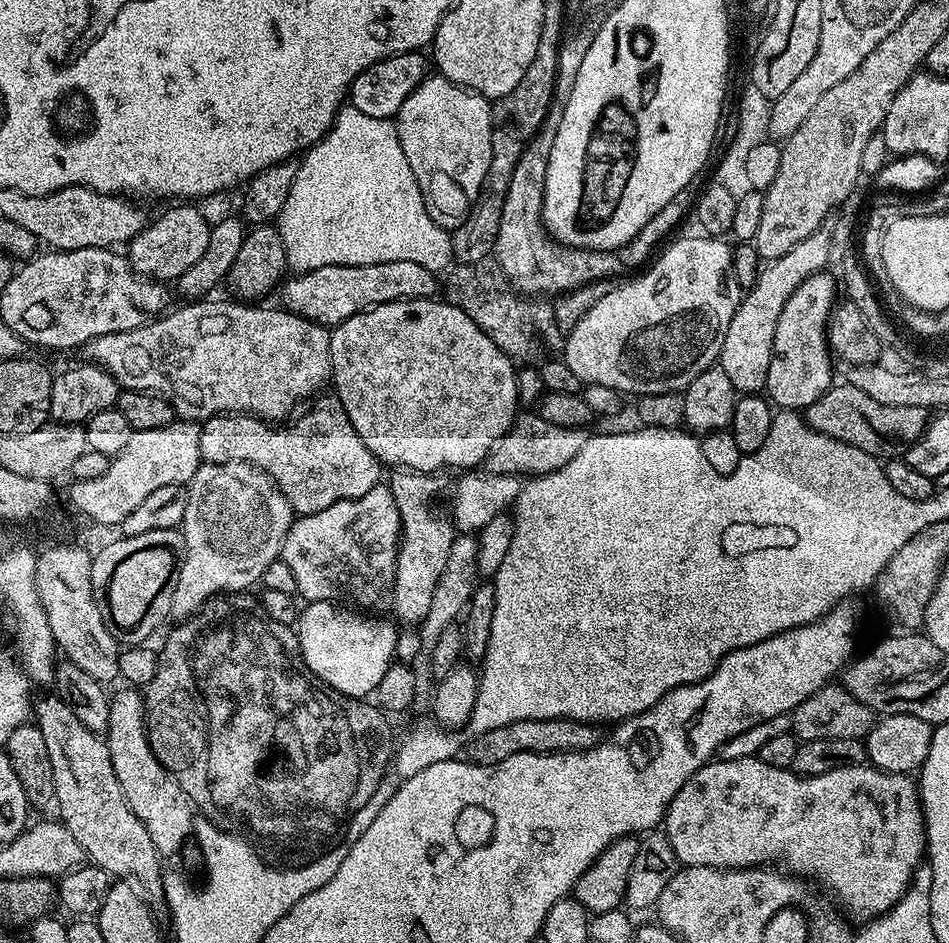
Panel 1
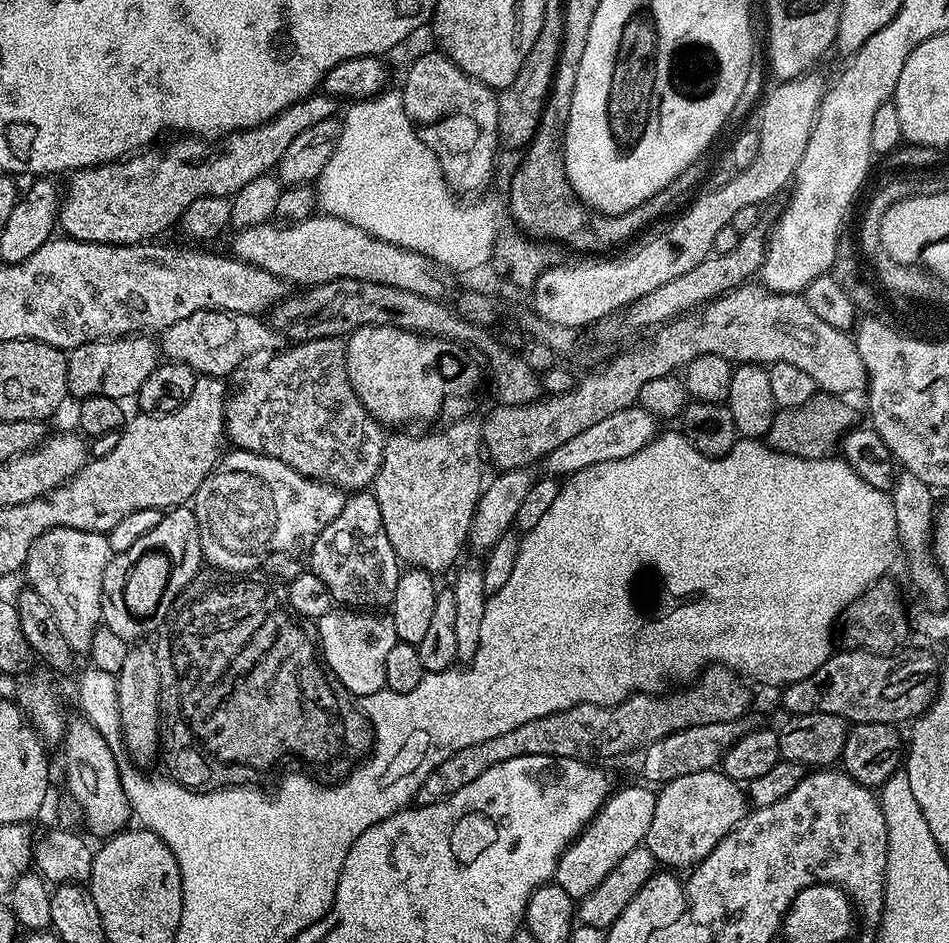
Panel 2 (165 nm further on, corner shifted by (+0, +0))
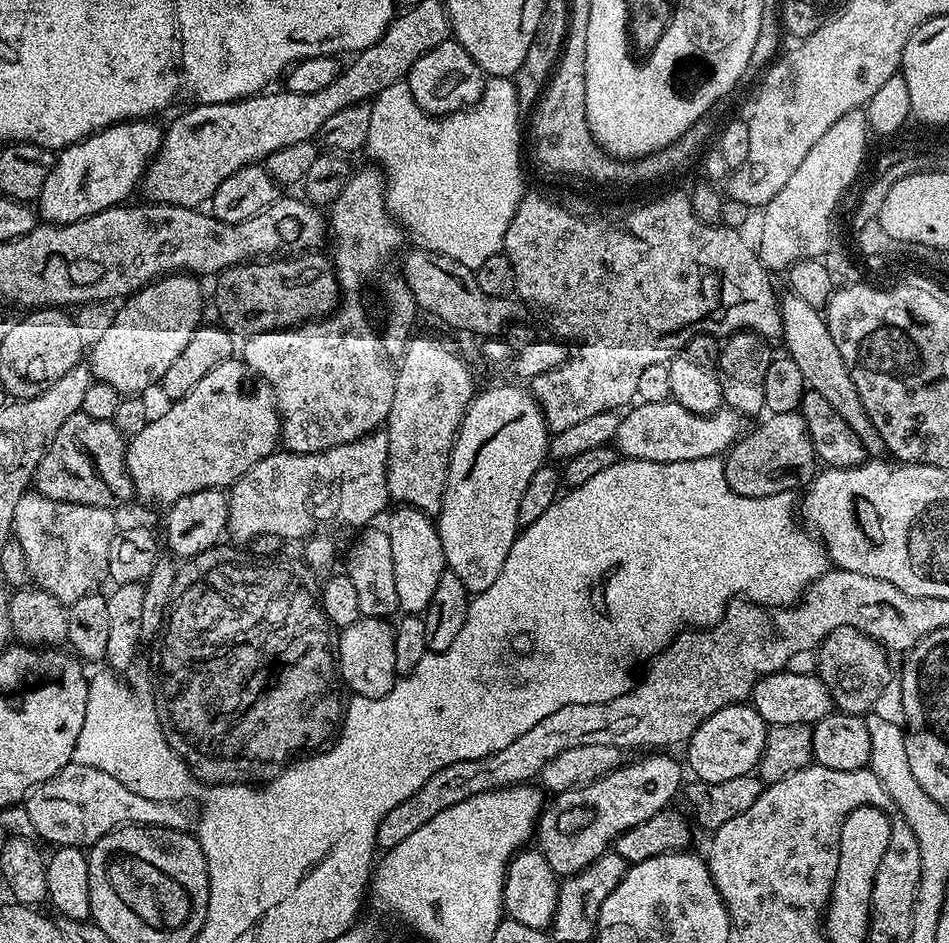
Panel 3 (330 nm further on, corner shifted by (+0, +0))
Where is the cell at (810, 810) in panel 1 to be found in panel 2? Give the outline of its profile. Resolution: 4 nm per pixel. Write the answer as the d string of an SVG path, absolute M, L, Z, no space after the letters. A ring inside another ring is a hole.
M716 768L702 770L698 774L685 774L682 778L667 781L661 788L664 789L656 792L654 818L650 821L650 830L646 834L644 844L650 850L650 854L654 854L657 865L667 866L672 870L680 870L676 868L688 870L699 864L706 858L706 854L710 854L710 850L714 850L714 846L718 846L718 842L726 838L726 834L730 834L732 827L742 822L742 818L750 811L745 789Z

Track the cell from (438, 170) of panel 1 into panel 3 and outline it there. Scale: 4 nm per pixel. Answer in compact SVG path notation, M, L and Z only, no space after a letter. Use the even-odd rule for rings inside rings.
M449 38L414 62L406 82L410 86L410 94L414 94L414 102L418 102L421 110L429 116L448 116L452 112L463 112L465 108L480 102L484 97L486 77L474 58L462 50L456 39Z

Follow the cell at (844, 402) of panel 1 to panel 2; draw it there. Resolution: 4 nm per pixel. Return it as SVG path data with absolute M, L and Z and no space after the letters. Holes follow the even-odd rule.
M817 394L810 398L810 402L802 402L802 406L779 409L768 431L767 443L777 452L785 452L798 458L826 460L835 457L844 435L858 424L856 412L848 402L839 396Z

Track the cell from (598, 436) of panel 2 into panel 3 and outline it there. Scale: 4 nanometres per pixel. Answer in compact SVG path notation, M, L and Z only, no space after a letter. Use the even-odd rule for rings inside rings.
M671 398L649 404L637 403L623 413L614 447L621 457L630 460L686 462L694 458L710 458L727 453L741 438L740 423L742 417L738 412L721 410L709 416L695 416Z

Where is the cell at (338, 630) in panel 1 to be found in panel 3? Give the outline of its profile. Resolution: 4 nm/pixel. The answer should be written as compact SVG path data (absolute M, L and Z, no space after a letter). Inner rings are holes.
M364 616L346 626L338 636L338 672L357 696L382 698L396 685L398 673L394 660L395 627L379 616Z

